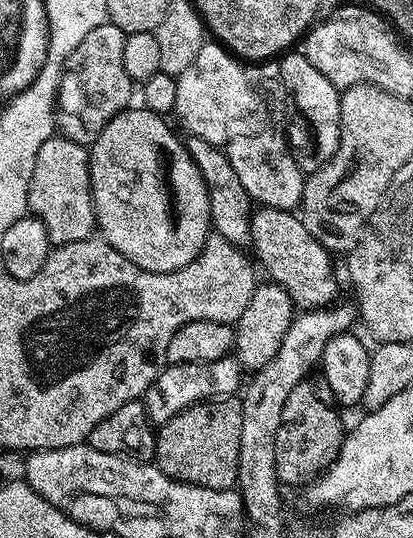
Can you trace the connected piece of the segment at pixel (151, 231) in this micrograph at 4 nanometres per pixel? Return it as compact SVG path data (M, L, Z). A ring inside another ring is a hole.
M135 108L126 109L118 116L114 116L114 120L110 120L106 124L106 128L102 128L100 135L93 140L88 156L90 184L92 185L92 203L96 213L99 237L109 242L118 252L122 252L122 256L126 256L126 260L138 264L138 268L142 268L146 272L158 272L159 274L186 268L186 264L190 264L200 254L203 254L208 235L213 233L210 196L208 195L208 189L204 183L202 172L194 164L194 160L190 156L187 145L182 141L182 138L180 142L179 136L164 122L166 122L165 119L152 110L145 108L138 108L138 110L135 110Z

